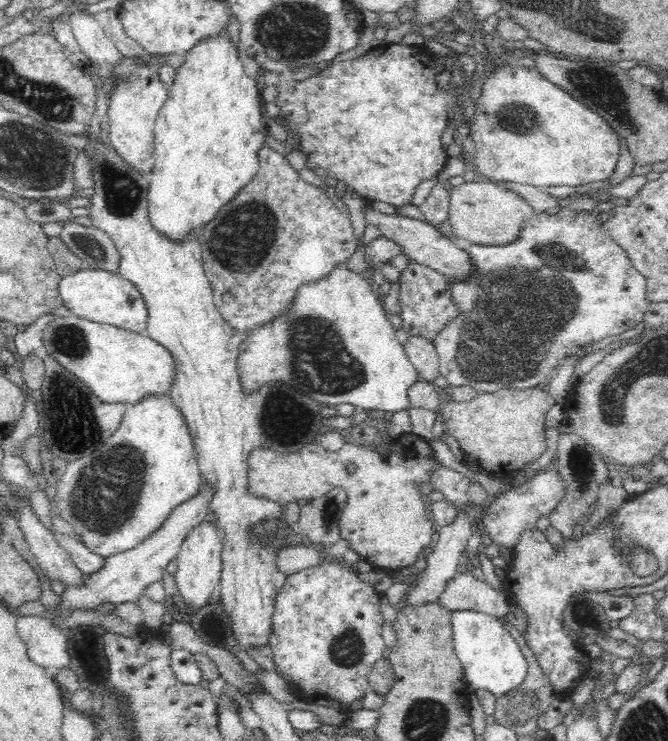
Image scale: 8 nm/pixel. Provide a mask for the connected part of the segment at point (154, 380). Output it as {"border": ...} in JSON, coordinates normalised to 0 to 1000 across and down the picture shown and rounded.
{"border":[[[82,418],[79,432],[66,443],[64,467],[72,478],[87,487],[103,502],[109,502],[129,521],[159,545],[204,545],[225,532],[253,532],[260,518],[260,482],[257,476],[217,449],[202,449],[175,440],[138,435],[108,422],[103,426],[87,428]]]}

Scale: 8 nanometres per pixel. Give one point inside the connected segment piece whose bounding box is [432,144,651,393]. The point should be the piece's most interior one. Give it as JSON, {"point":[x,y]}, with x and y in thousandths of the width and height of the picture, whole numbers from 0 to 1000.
{"point":[870,386]}

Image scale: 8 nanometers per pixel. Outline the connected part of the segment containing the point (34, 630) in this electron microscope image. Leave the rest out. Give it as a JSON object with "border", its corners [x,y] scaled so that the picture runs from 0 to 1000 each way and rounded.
{"border":[[[69,829],[27,830],[27,856],[40,872],[48,893],[66,901],[96,901],[105,893],[99,849],[85,846]]]}

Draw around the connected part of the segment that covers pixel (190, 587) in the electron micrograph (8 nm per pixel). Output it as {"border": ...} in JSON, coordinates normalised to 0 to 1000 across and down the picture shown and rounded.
{"border":[[[325,703],[299,704],[272,731],[272,737],[263,750],[265,772],[262,784],[268,796],[268,804],[283,819],[290,823],[308,818],[314,812],[317,802],[326,798],[331,785],[334,762],[331,758],[334,746],[334,730]]]}

